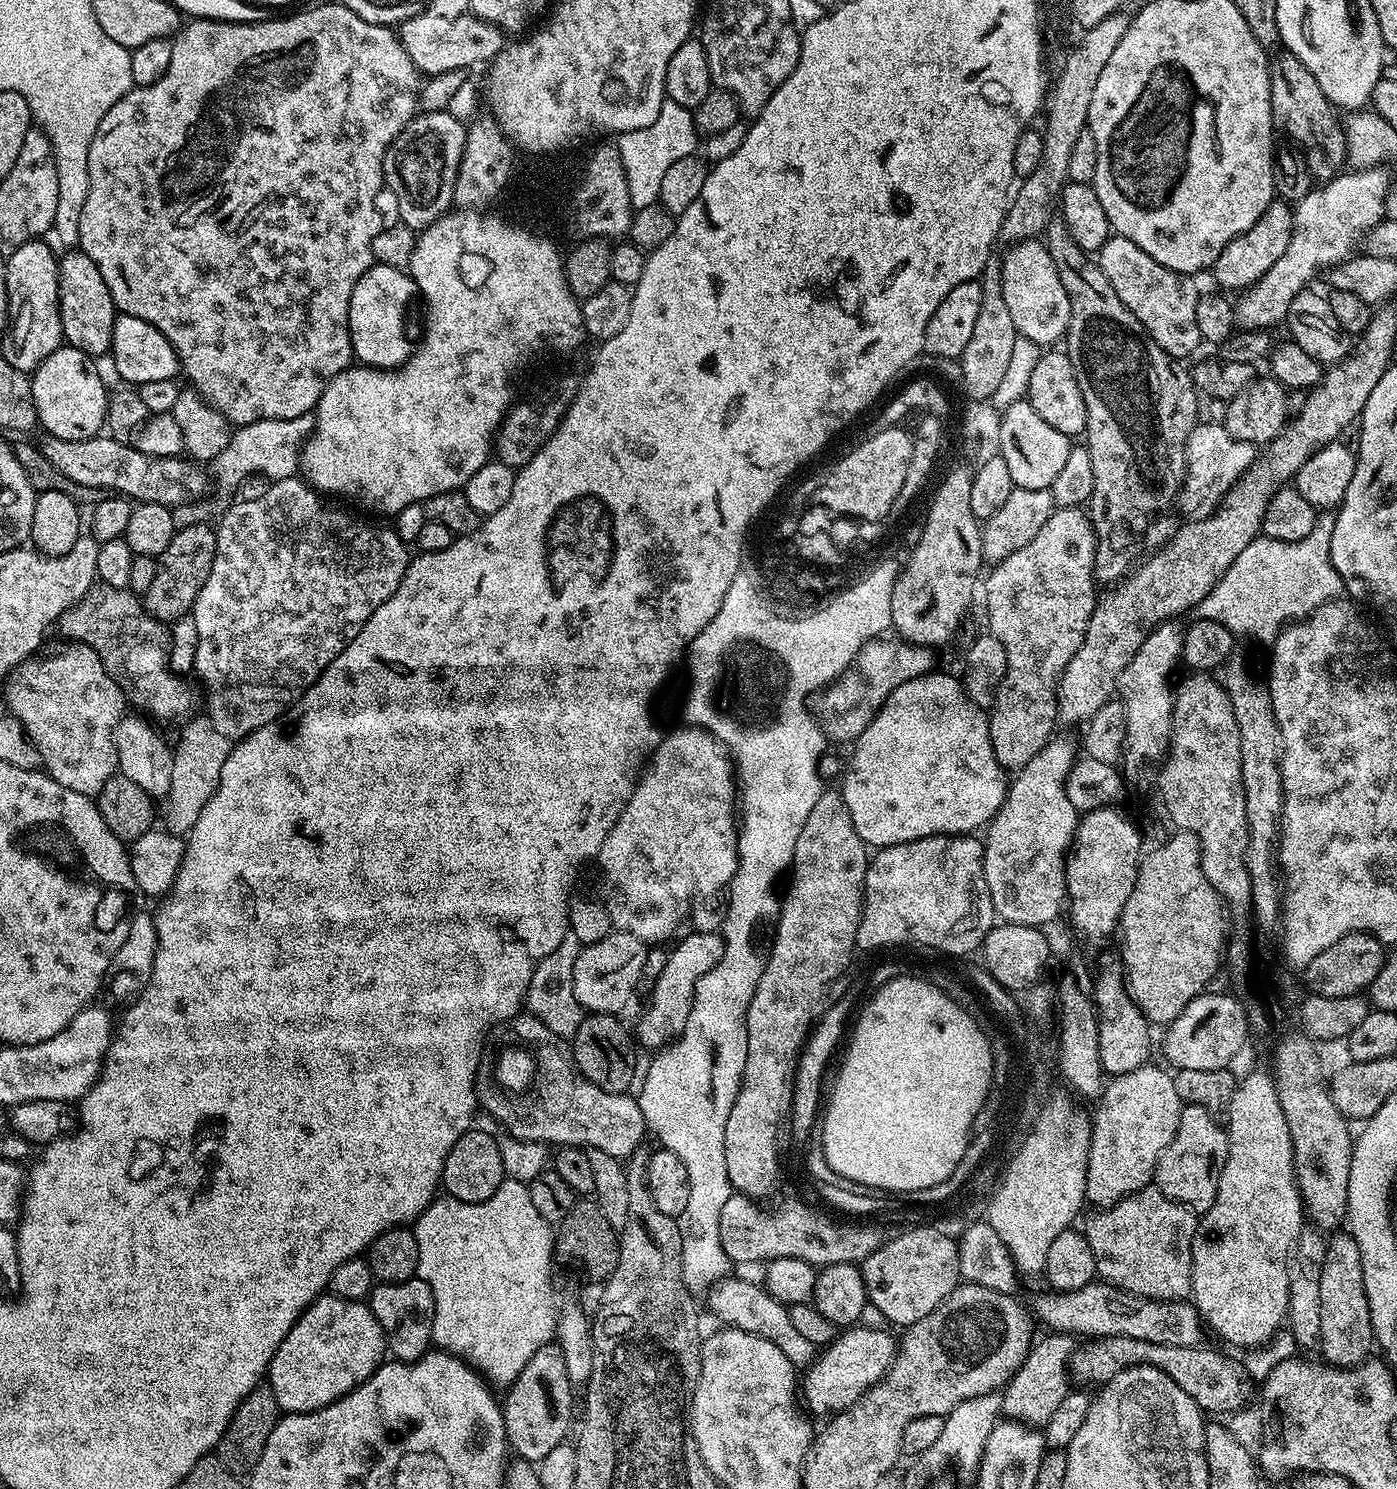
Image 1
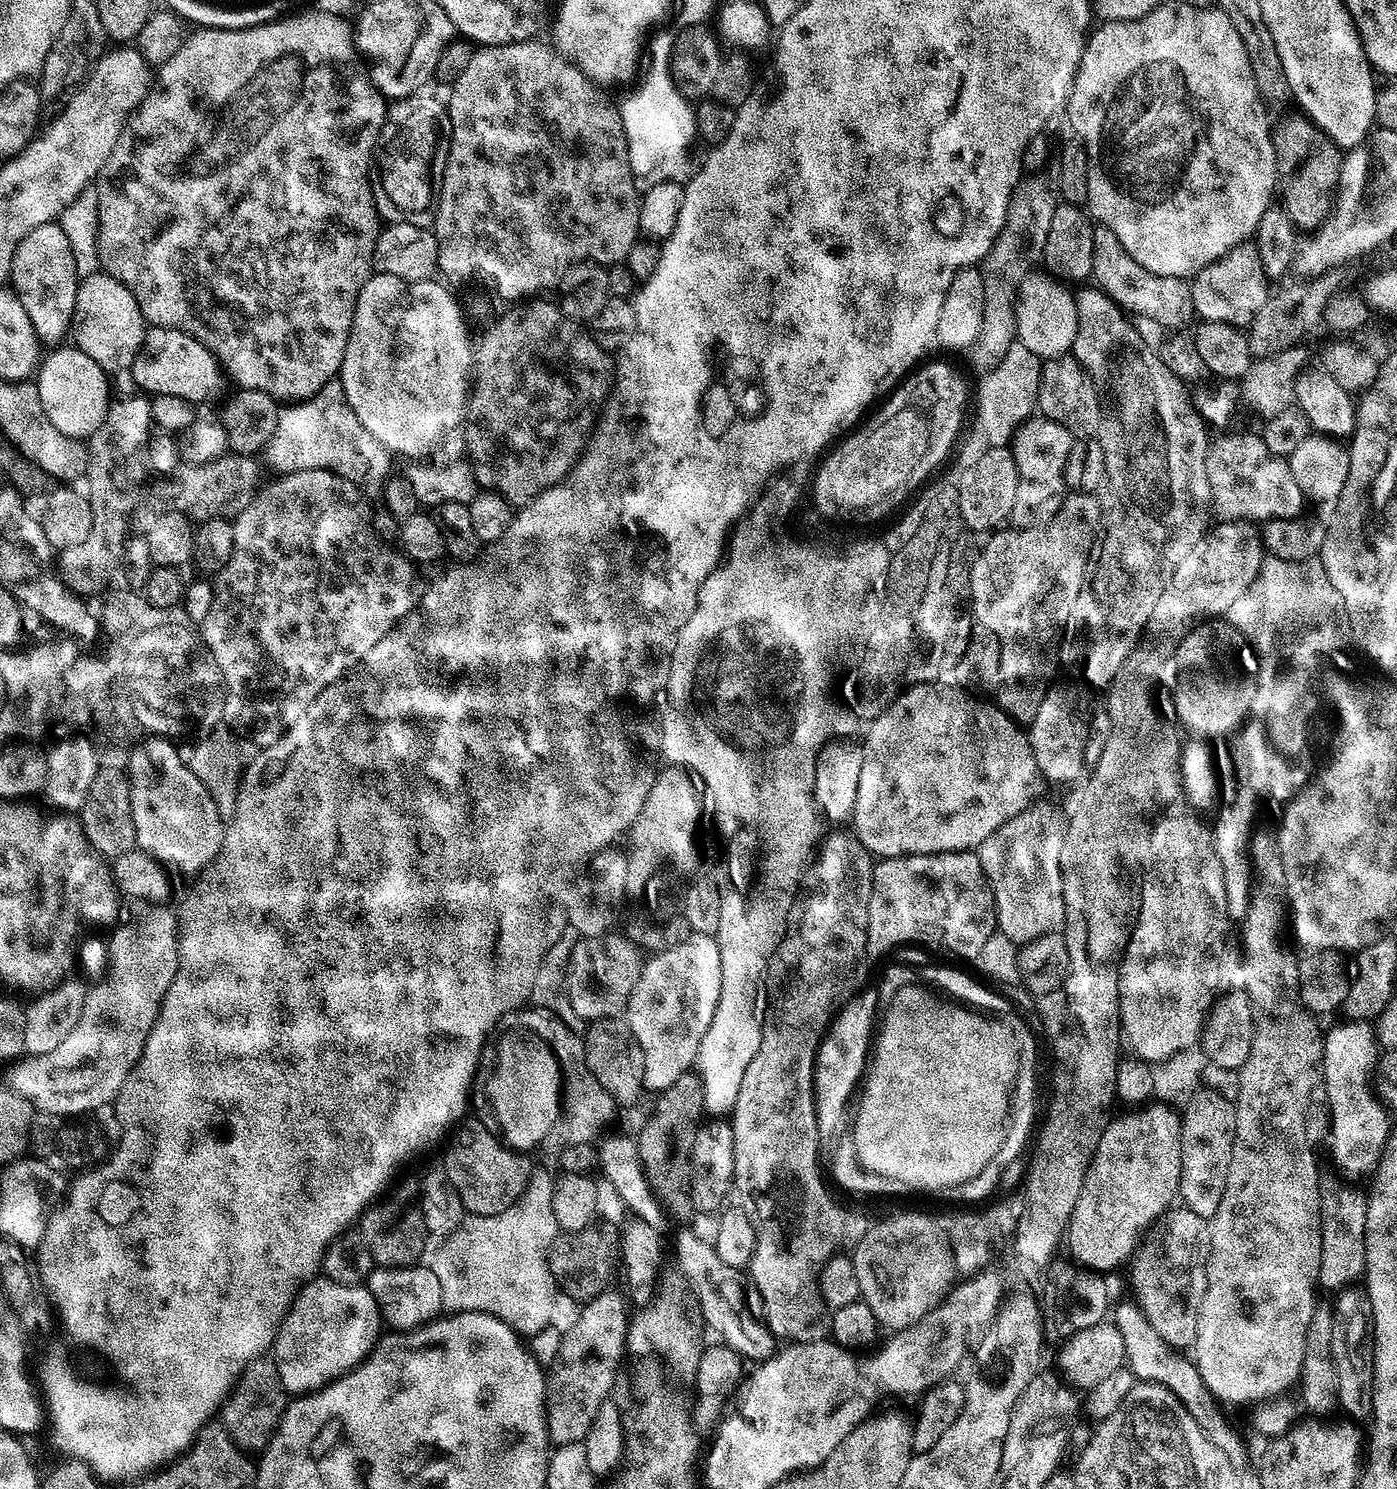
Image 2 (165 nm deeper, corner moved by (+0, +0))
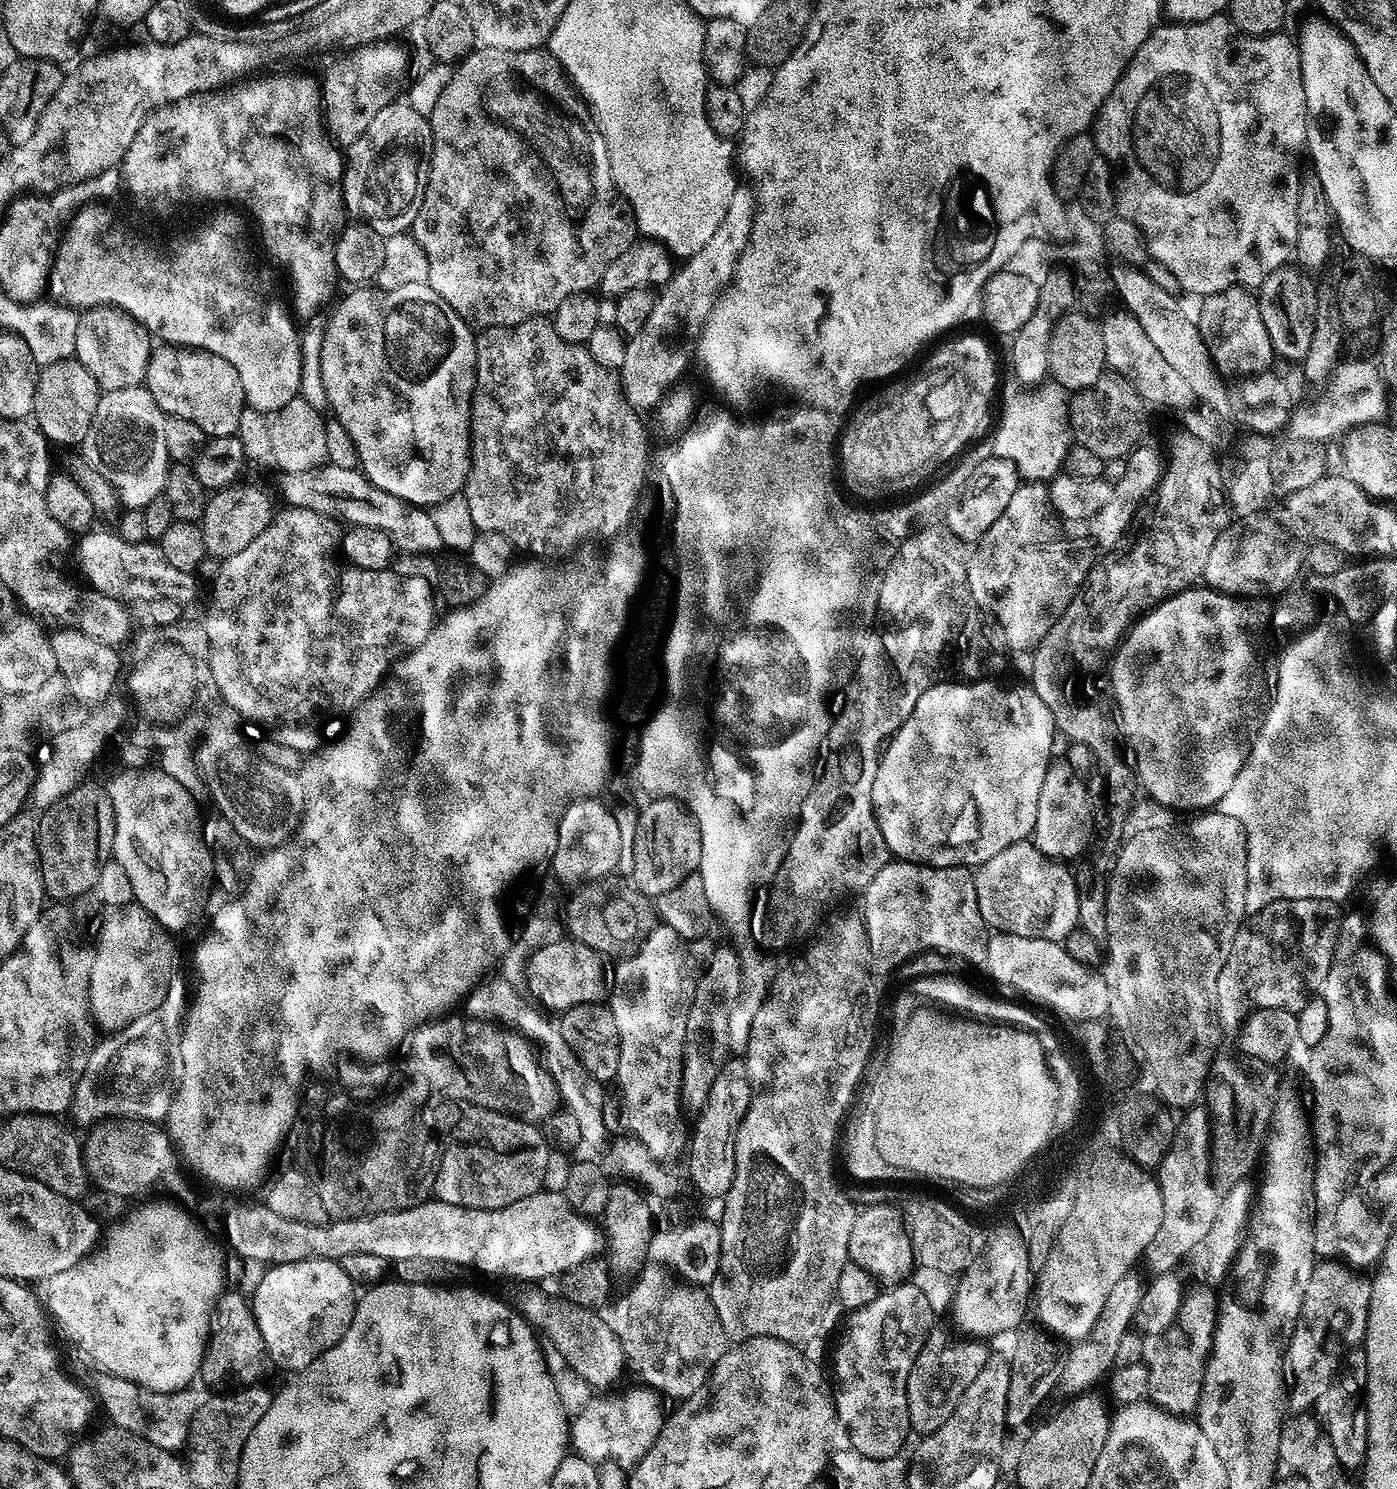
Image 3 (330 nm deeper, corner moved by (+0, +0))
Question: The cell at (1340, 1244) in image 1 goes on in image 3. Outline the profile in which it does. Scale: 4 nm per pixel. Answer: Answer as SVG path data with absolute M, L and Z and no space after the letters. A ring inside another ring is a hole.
M1356 1346L1345 1355L1339 1372L1332 1379L1328 1395L1318 1405L1323 1435L1330 1442L1330 1446L1334 1446L1334 1454L1338 1454L1338 1462L1346 1470L1363 1469L1364 1460L1368 1456L1368 1425L1364 1413L1367 1391L1366 1354L1363 1347Z

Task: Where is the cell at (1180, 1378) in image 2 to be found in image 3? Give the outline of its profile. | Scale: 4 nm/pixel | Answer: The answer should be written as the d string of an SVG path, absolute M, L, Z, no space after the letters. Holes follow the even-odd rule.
M1192 1106L1183 1113L1184 1116L1175 1121L1170 1150L1162 1158L1160 1167L1155 1169L1156 1183L1162 1194L1162 1226L1158 1226L1158 1234L1154 1234L1154 1242L1144 1251L1142 1260L1153 1268L1152 1272L1173 1271L1180 1259L1191 1257L1192 1251L1199 1247L1210 1226L1213 1225L1214 1214L1217 1213L1221 1195L1211 1183L1212 1169L1212 1120L1208 1117L1208 1110L1203 1106Z

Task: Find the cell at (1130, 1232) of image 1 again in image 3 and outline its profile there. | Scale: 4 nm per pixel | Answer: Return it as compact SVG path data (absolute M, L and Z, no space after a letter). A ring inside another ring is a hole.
M1196 1284L1183 1293L1175 1323L1171 1324L1159 1337L1156 1349L1151 1349L1146 1360L1148 1370L1147 1399L1162 1410L1173 1412L1175 1416L1187 1417L1195 1413L1200 1395L1204 1371L1208 1365L1208 1355L1212 1353L1212 1335L1216 1333L1218 1311L1217 1289Z

